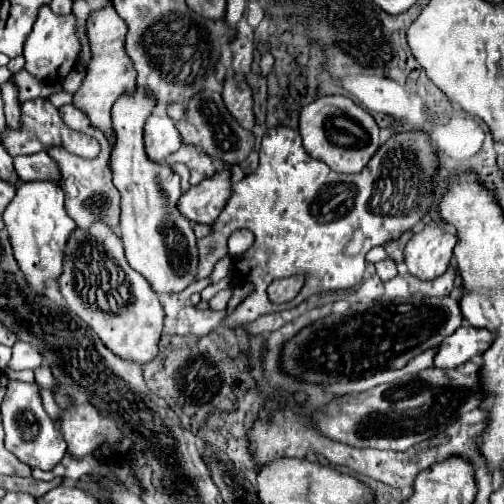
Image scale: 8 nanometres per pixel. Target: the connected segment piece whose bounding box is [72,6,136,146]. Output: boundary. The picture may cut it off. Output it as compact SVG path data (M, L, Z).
M106 6L88 16L86 36L90 42L92 56L90 56L90 62L86 64L86 76L82 80L80 90L74 94L72 104L88 116L88 120L94 128L104 132L104 136L108 138L108 142L112 146L112 144L116 144L116 136L114 136L112 122L110 122L110 110L120 96L136 90L136 70L124 48L126 24L124 24L124 20L120 20L120 16L116 14L116 10L112 6Z

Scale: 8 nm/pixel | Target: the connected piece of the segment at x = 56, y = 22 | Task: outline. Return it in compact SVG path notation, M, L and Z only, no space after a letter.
M44 6L40 8L34 28L24 42L24 58L26 58L24 68L38 80L60 82L72 70L78 50L80 50L80 42L74 36L74 16L72 14L56 16L48 6Z

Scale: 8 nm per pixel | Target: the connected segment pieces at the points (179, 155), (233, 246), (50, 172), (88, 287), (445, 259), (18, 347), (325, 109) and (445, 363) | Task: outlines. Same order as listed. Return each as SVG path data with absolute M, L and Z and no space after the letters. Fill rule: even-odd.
M184 144L178 152L170 154L164 162L166 164L174 164L174 162L186 164L190 170L190 184L200 184L202 180L212 178L216 174L216 168L214 168L210 156L204 156L204 152L200 152L198 148L184 146Z
M236 230L228 238L228 254L232 258L242 256L252 246L252 242L254 242L254 234L250 230Z
M46 152L30 154L30 156L16 156L14 168L22 180L60 180L60 166L54 158L50 158Z
M98 220L88 230L76 228L68 236L68 244L64 250L64 270L58 276L58 286L66 300L68 310L78 314L100 336L100 340L120 358L144 364L156 356L158 340L162 332L162 320L164 320L162 302L148 284L148 280L142 274L138 274L134 268L130 268L130 264L124 258L124 246L120 234L112 230L106 222Z
M426 224L406 244L404 264L420 280L434 280L448 270L456 244L458 236L454 228L446 224Z
M16 342L12 346L12 360L8 362L8 366L12 370L34 370L42 364L40 360L40 352L36 352L30 344L24 344L24 342Z
M320 96L318 100L306 104L300 110L298 132L302 136L304 150L312 158L326 162L332 170L342 174L360 172L380 146L374 118L346 96Z
M460 326L452 336L448 336L436 356L434 356L434 368L458 368L472 360L476 354L482 354L490 348L492 334L488 330L472 328L472 326Z

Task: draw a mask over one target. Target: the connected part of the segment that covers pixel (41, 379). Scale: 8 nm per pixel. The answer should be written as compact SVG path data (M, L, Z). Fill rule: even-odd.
M40 366L40 368L34 370L34 372L36 372L36 384L38 384L40 388L50 390L50 388L54 386L54 378L52 378L52 372L48 372L48 366Z

